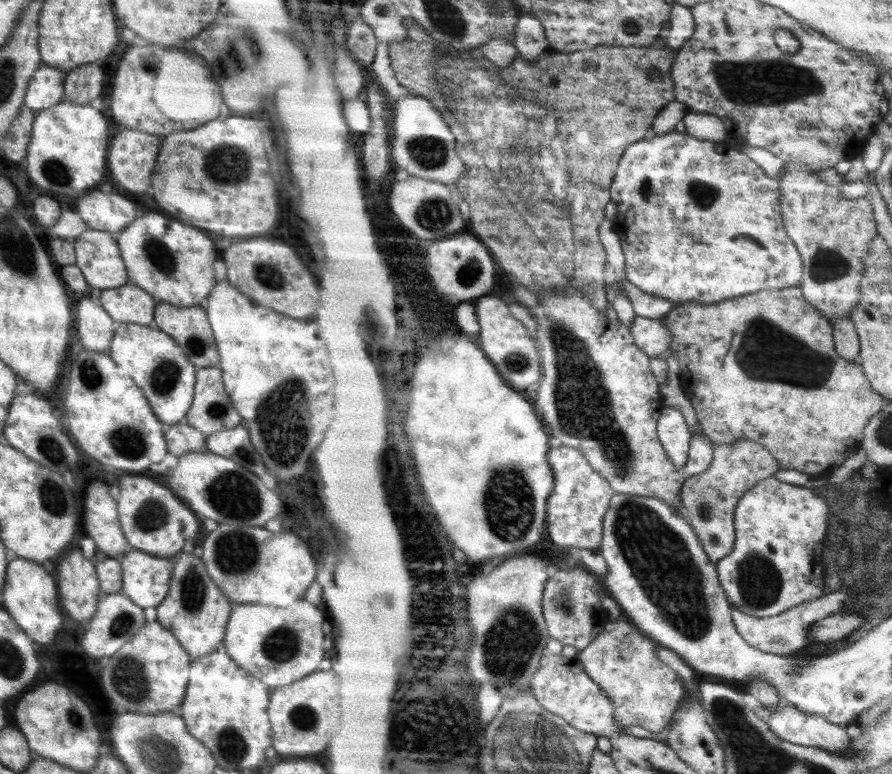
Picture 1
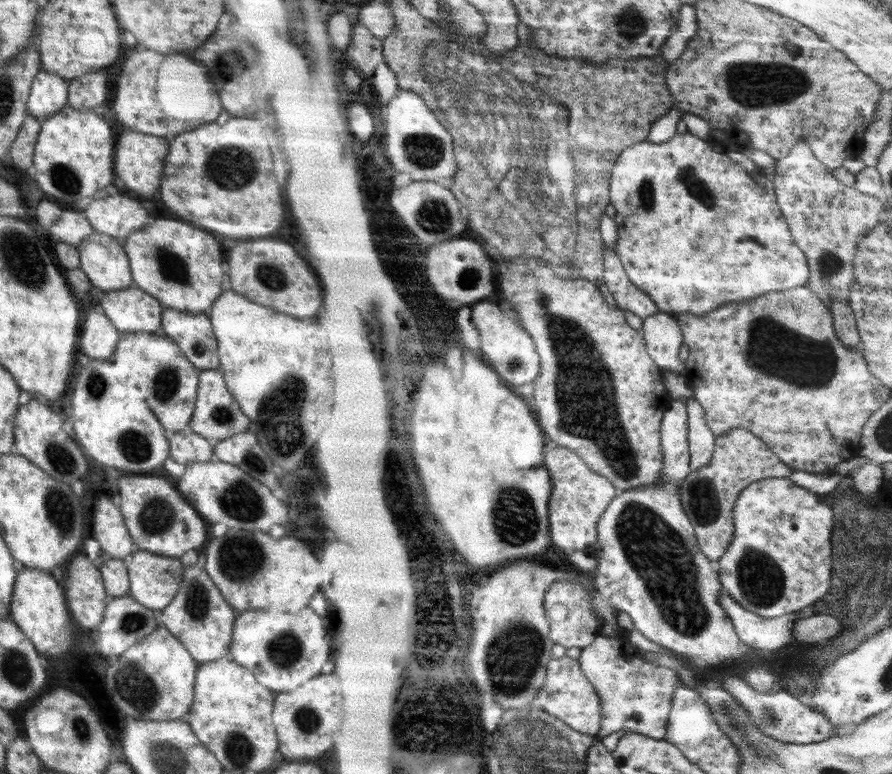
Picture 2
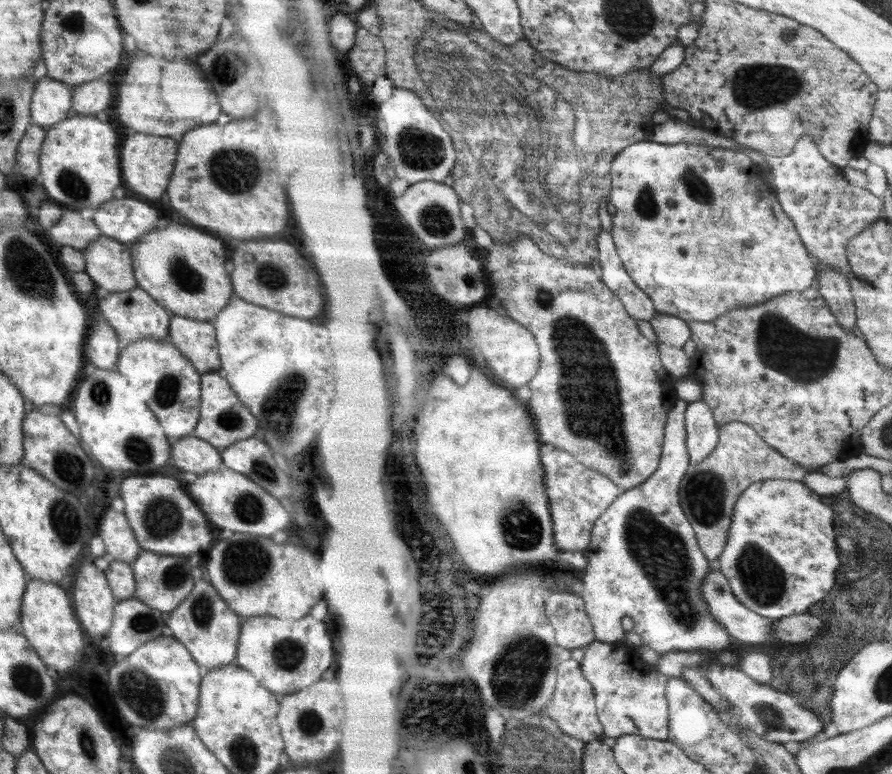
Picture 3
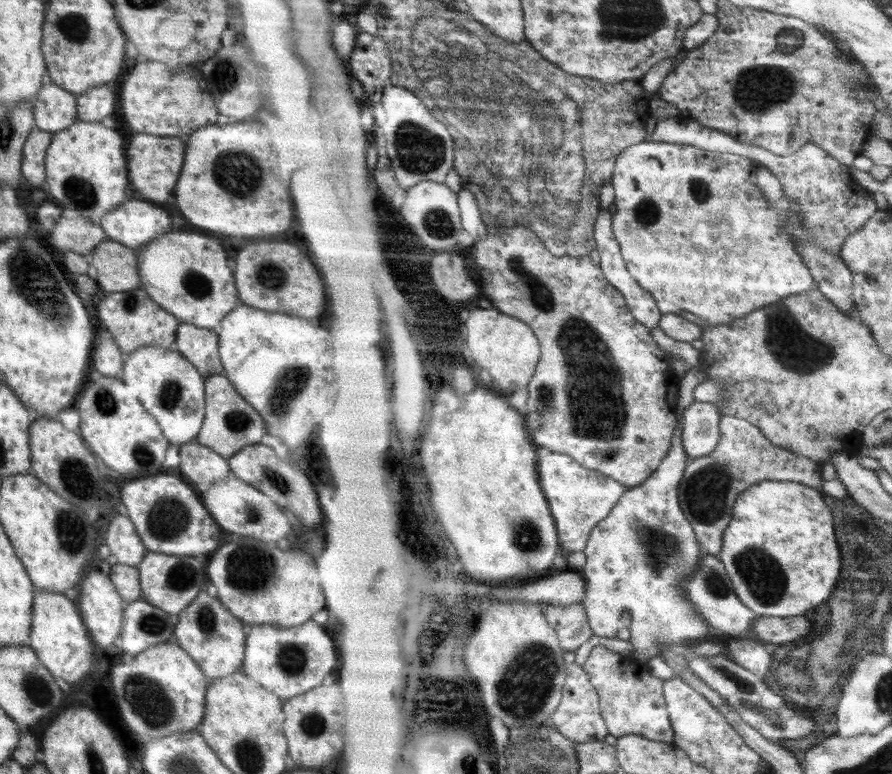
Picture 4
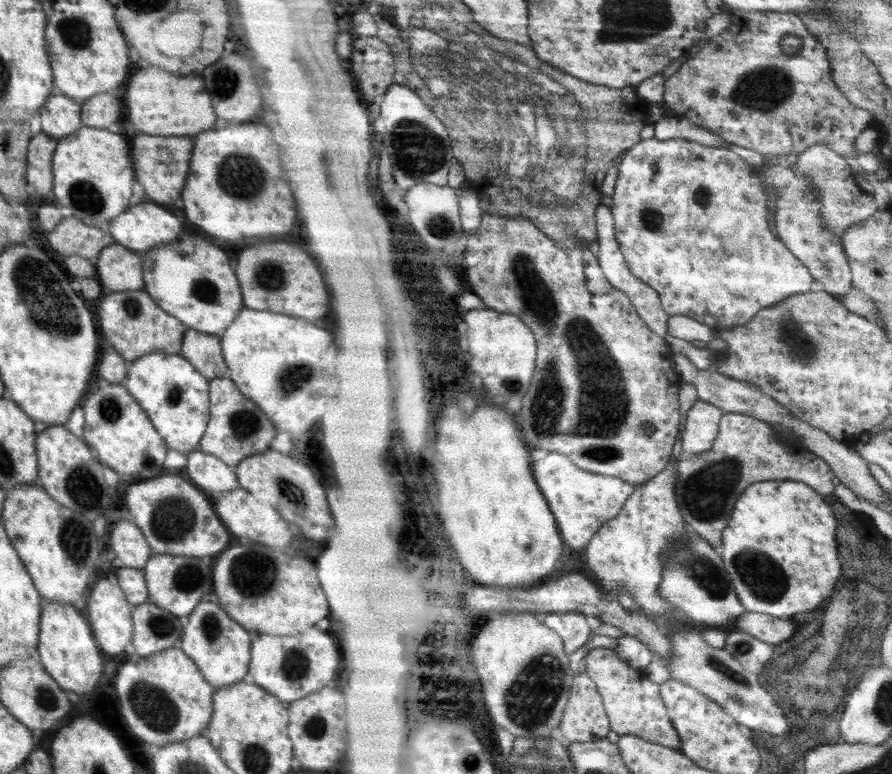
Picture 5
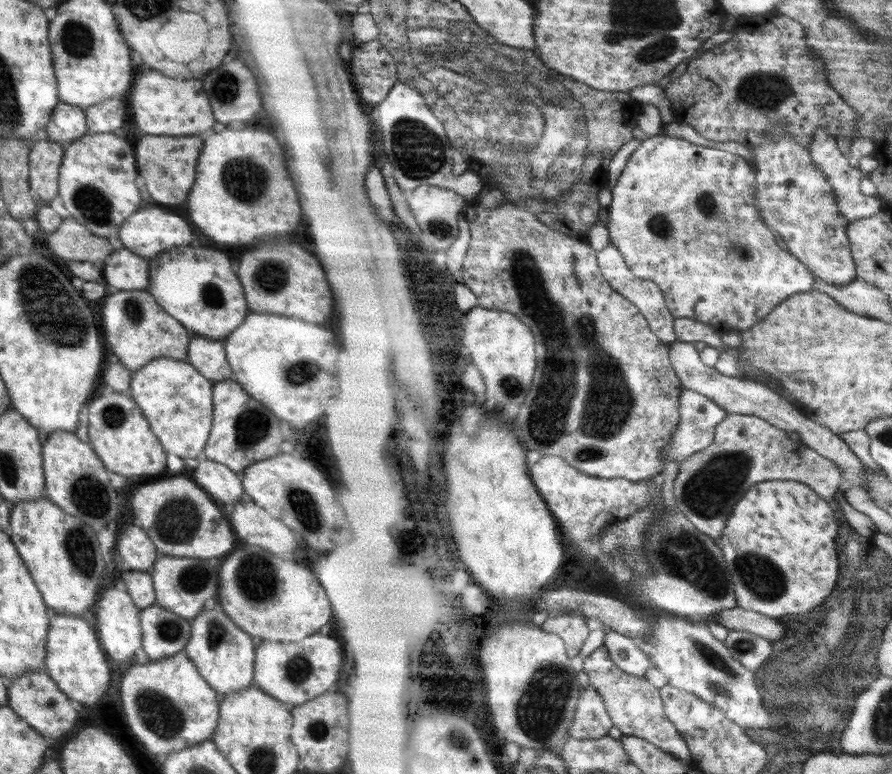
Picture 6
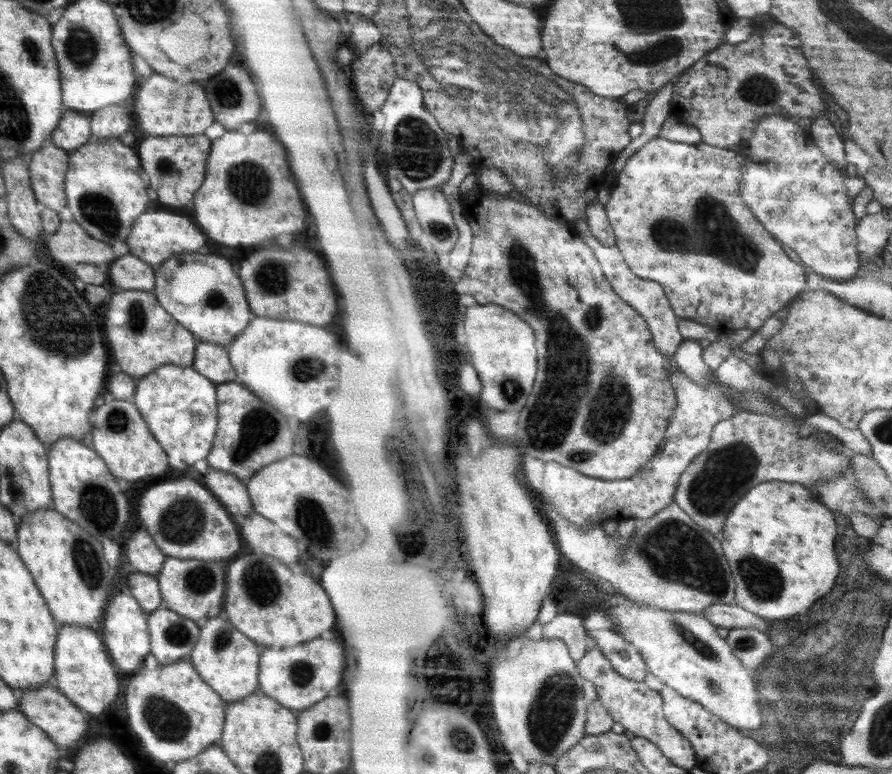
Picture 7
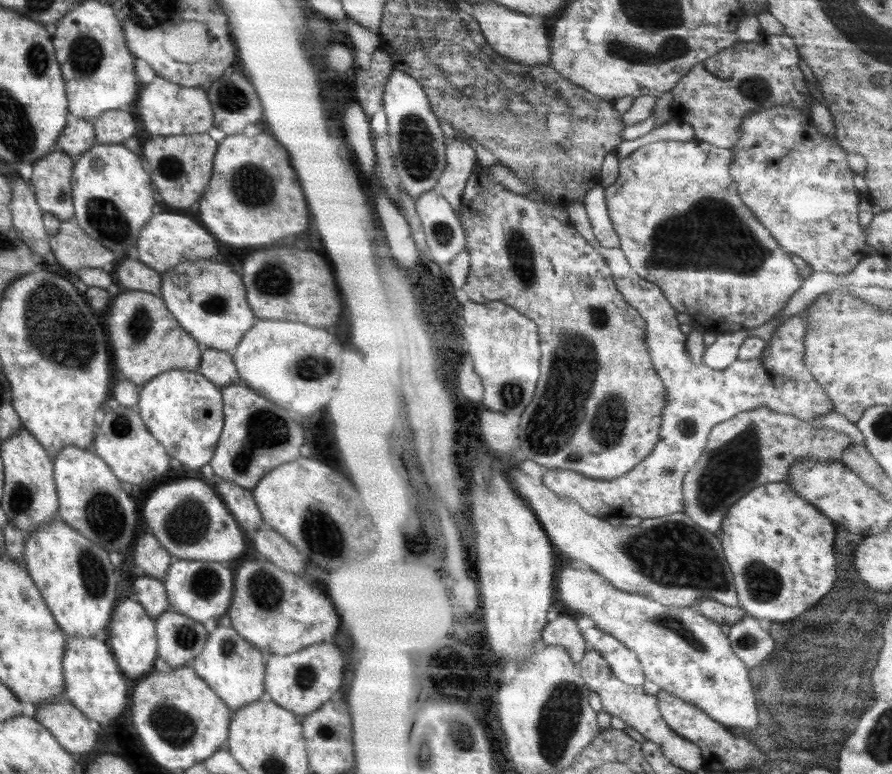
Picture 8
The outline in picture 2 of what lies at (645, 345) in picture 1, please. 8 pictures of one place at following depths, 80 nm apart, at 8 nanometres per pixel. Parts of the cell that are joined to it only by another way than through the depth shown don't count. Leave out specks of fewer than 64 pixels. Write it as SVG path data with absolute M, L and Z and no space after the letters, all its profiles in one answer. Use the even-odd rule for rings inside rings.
M658 312L643 320L640 334L646 343L646 350L658 368L667 368L683 374L685 364L678 359L680 346L683 344L683 332L672 315Z

